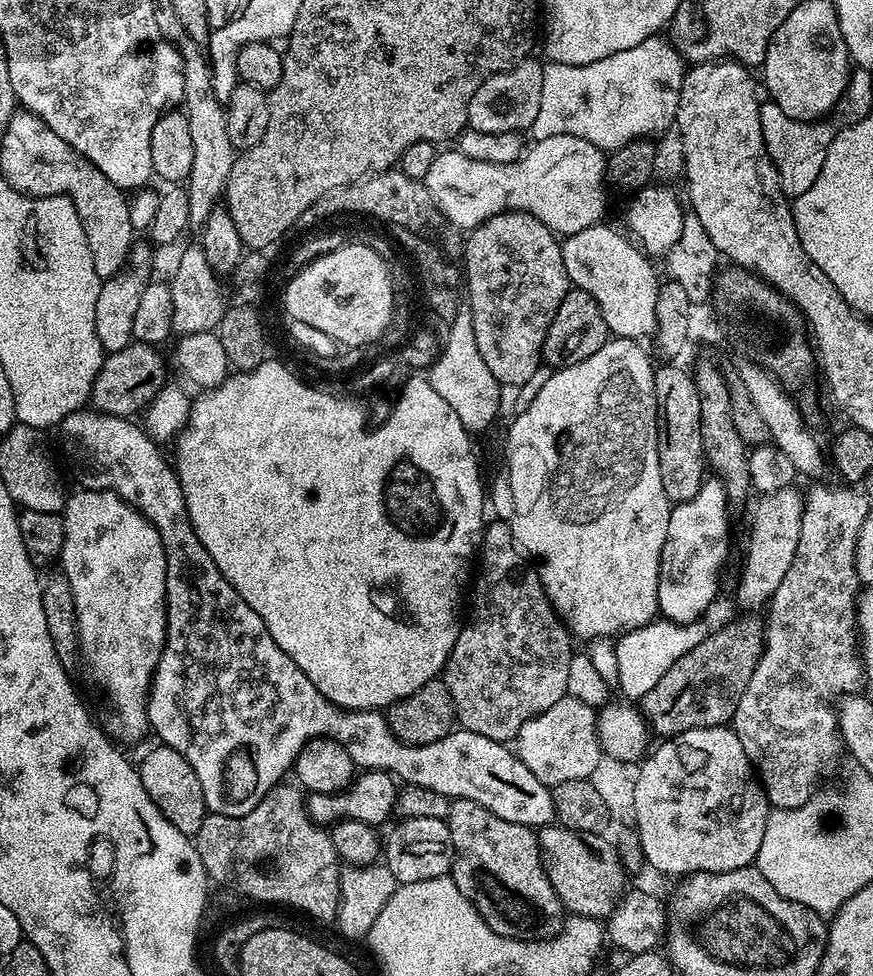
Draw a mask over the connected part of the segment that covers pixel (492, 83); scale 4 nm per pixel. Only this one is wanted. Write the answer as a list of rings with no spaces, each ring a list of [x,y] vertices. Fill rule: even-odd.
[[[529,58],[518,62],[510,70],[494,74],[474,90],[468,107],[468,128],[482,134],[524,134],[538,118],[538,105],[542,103],[542,74],[544,64]]]

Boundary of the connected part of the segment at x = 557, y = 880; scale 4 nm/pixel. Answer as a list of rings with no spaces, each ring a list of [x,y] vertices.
[[[552,822],[545,823],[544,827],[539,829],[538,839],[540,856],[544,860],[550,886],[554,886],[565,909],[574,916],[589,916],[599,921],[607,918],[626,892],[626,867],[618,848],[616,850],[611,844],[613,841],[603,835],[585,836]]]

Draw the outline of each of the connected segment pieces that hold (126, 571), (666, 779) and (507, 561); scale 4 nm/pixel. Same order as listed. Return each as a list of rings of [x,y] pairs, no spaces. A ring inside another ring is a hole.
[[[92,488],[76,490],[73,496],[71,493],[65,499],[62,515],[64,545],[58,564],[70,582],[70,590],[74,590],[82,664],[88,667],[93,682],[108,695],[112,717],[107,727],[111,735],[117,741],[132,744],[149,731],[148,689],[152,686],[152,675],[156,672],[166,638],[166,554],[155,526],[113,492],[96,492]]]
[[[721,726],[718,728],[691,728],[677,736],[670,736],[659,741],[660,745],[653,747],[643,757],[640,764],[641,774],[638,777],[634,789],[634,810],[636,822],[634,836],[640,839],[638,848],[643,859],[656,872],[664,876],[676,876],[683,878],[694,872],[725,872],[726,870],[738,870],[749,867],[755,861],[759,847],[762,843],[762,834],[765,833],[766,822],[770,811],[768,796],[754,771],[752,763],[746,758],[746,750],[742,750],[742,742],[738,742],[738,734],[734,734],[731,727]]]
[[[499,518],[493,521],[493,524],[491,521],[484,525],[484,537],[478,549],[478,571],[470,588],[472,609],[469,612],[467,609],[454,650],[450,650],[446,658],[442,679],[454,702],[456,724],[463,731],[482,734],[482,738],[512,742],[526,721],[542,714],[542,710],[550,710],[550,706],[569,691],[574,637],[556,615],[540,581],[540,573],[526,559],[514,534],[510,534],[510,526]]]

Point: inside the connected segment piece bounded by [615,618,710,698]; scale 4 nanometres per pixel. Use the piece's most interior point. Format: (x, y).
(644, 654)

